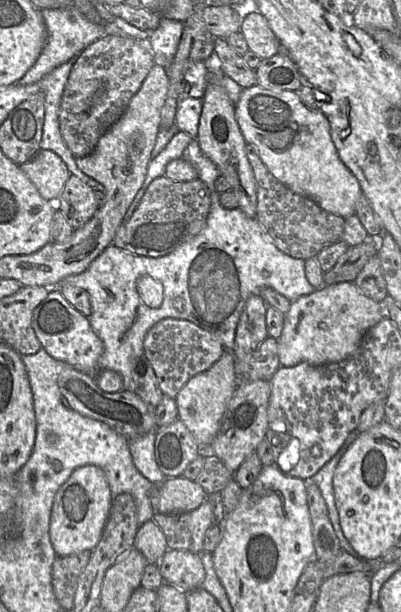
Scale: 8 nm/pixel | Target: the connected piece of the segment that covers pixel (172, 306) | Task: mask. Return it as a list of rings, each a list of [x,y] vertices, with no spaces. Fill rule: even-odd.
[[[195,139],[184,150],[182,157],[195,168],[198,178],[210,191],[210,211],[202,230],[174,252],[158,258],[140,256],[110,245],[84,272],[69,276],[57,285],[58,289],[63,285],[70,285],[88,292],[92,308],[88,320],[94,333],[103,343],[103,353],[98,362],[99,371],[112,370],[120,374],[126,391],[134,389],[131,361],[144,353],[144,339],[148,331],[160,320],[174,318],[190,321],[210,332],[221,342],[225,350],[232,351],[240,316],[251,295],[260,295],[263,288],[271,287],[292,302],[316,290],[306,277],[305,260],[293,258],[279,250],[263,226],[255,218],[246,216],[240,208],[226,209],[221,206],[215,191],[215,180],[220,175],[219,170],[203,154]],[[143,276],[152,277],[163,285],[164,298],[159,308],[150,308],[141,301],[137,283]]]

